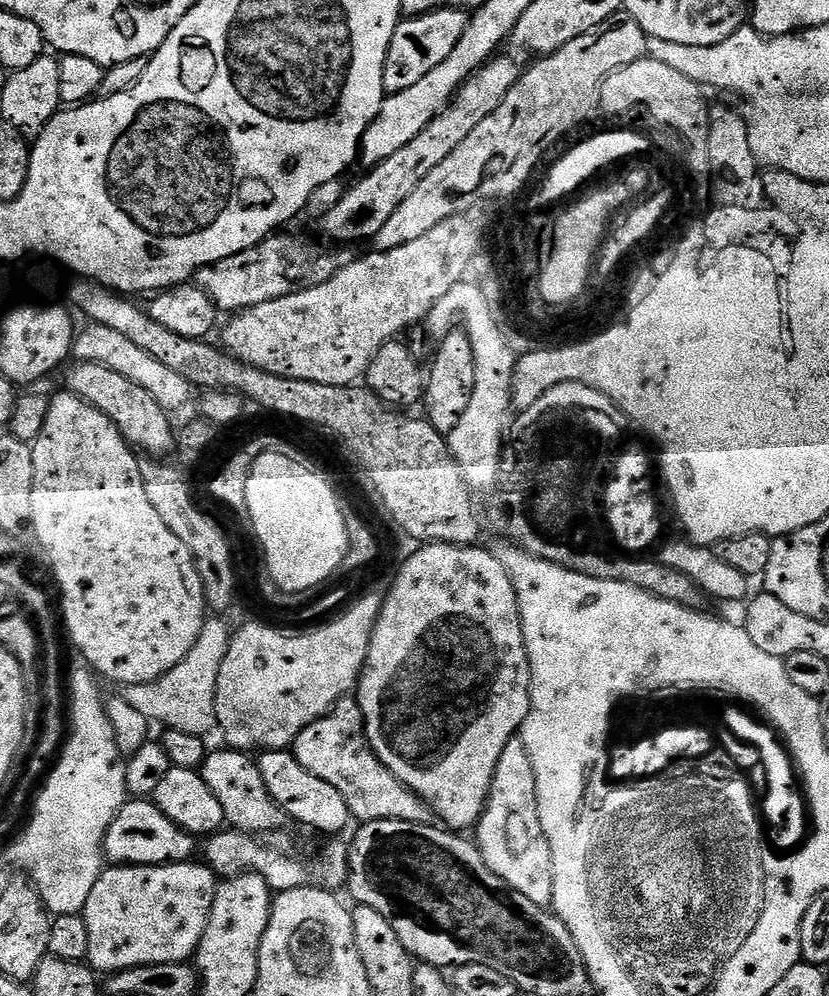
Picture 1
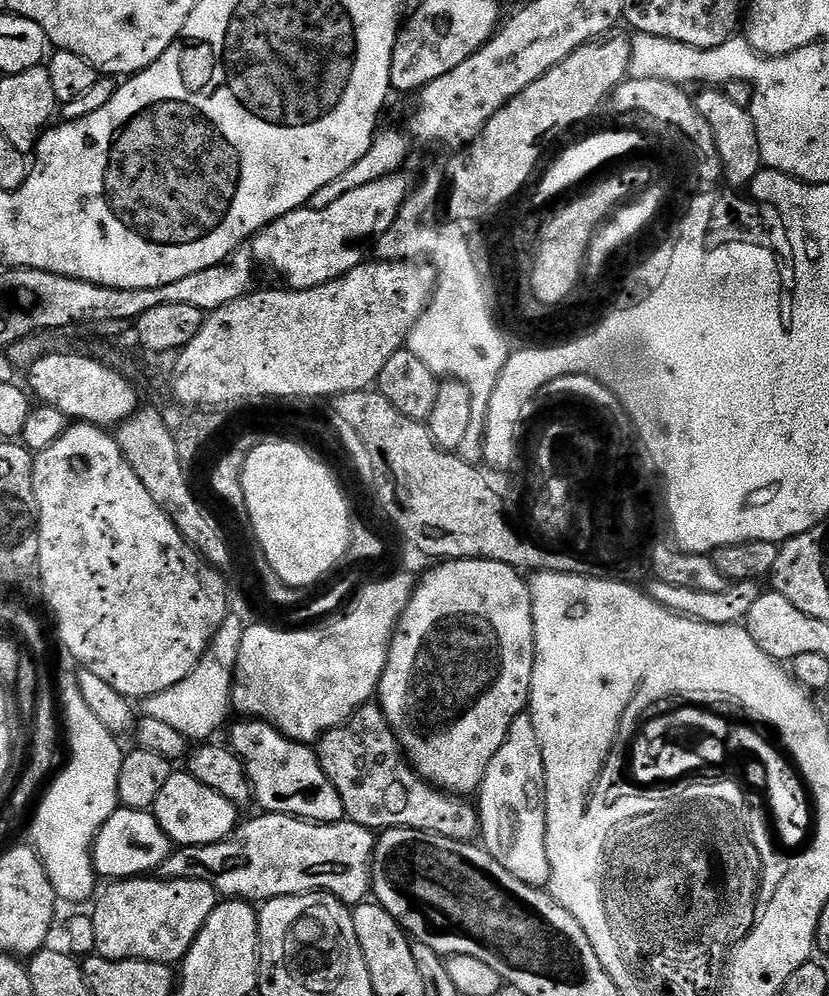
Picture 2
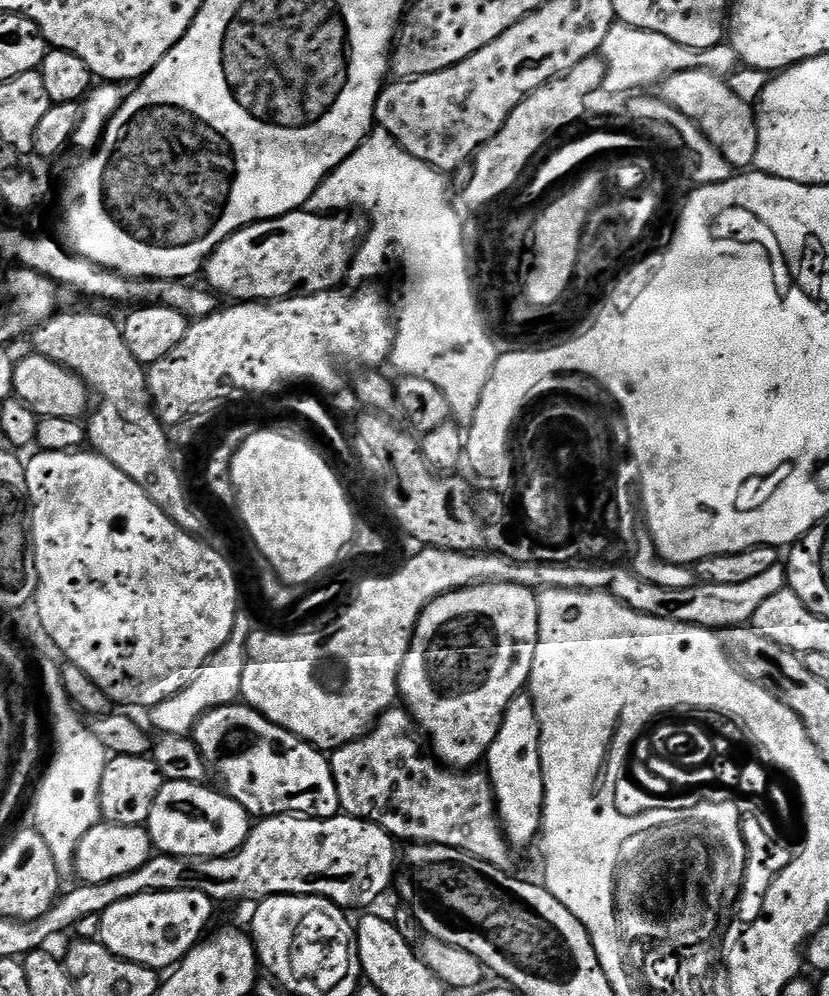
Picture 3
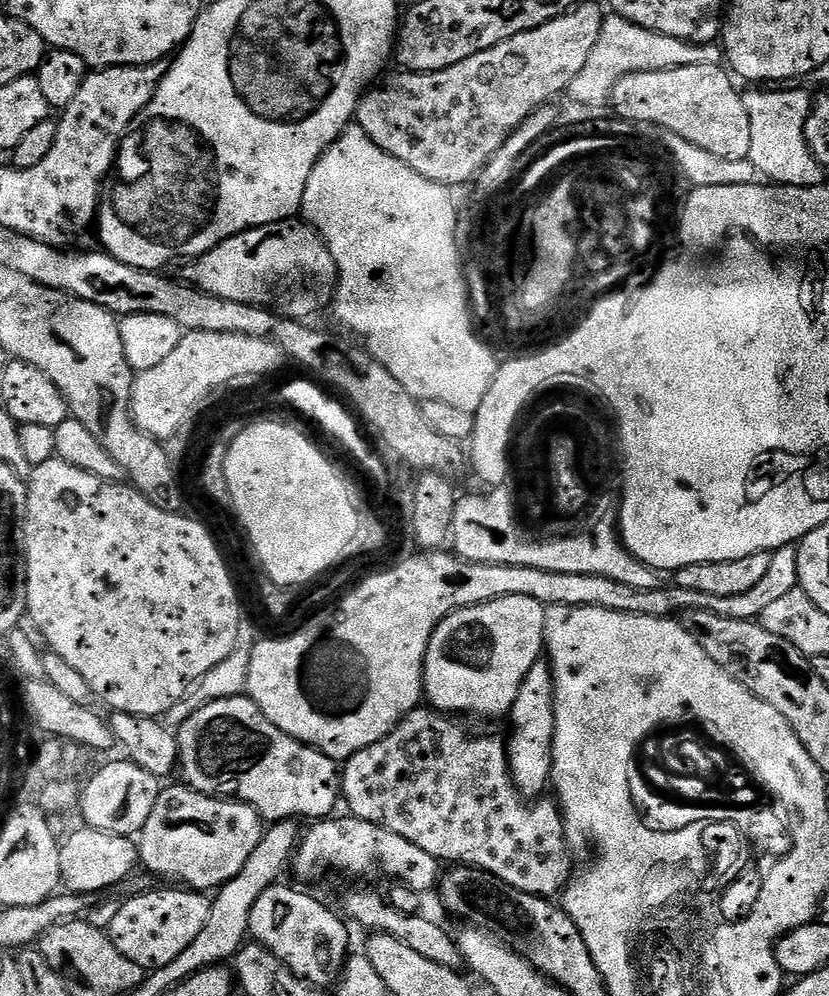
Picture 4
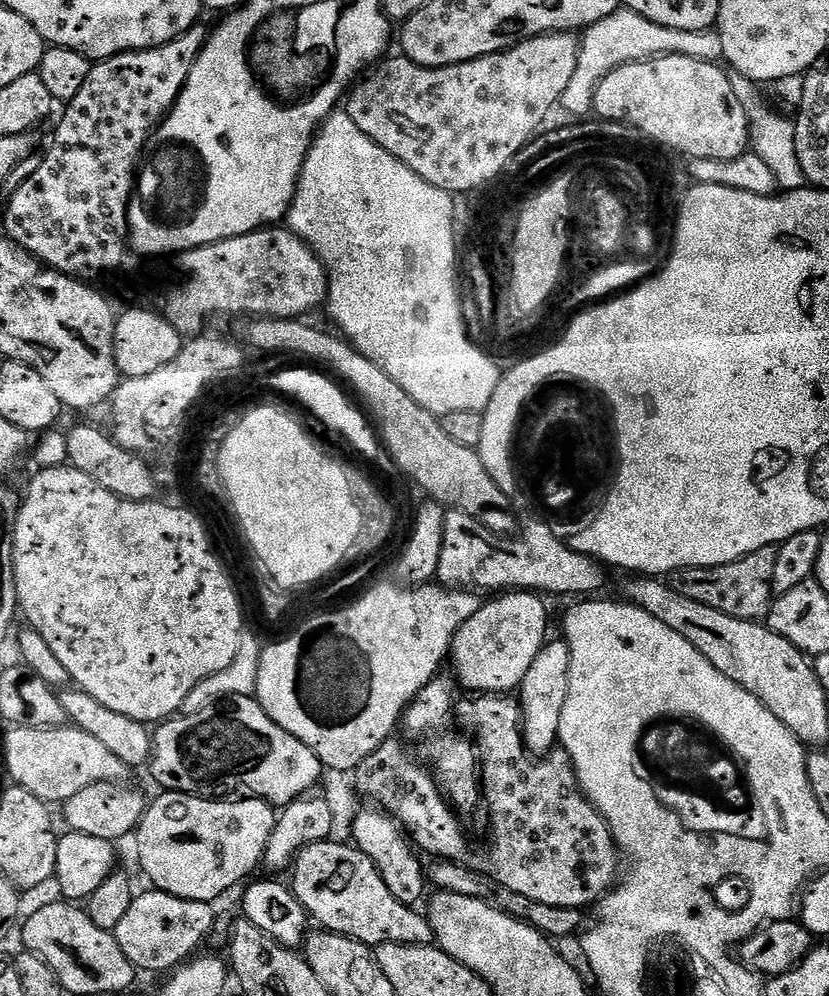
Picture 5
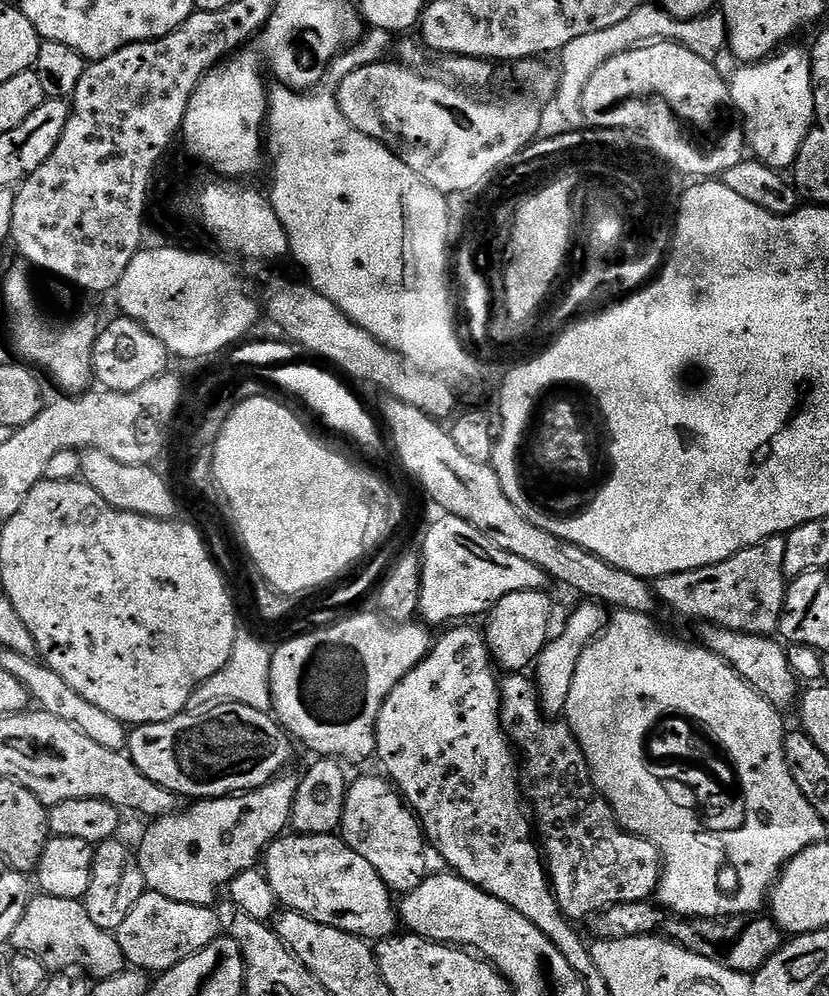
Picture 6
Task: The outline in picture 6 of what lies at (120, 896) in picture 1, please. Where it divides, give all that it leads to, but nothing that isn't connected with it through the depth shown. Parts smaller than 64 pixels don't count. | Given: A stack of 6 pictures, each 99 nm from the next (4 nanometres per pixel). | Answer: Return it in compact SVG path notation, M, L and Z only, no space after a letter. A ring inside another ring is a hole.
M148 890L142 898L138 898L138 902L134 902L134 910L126 914L122 926L116 928L114 935L118 946L122 946L125 961L131 967L139 968L141 972L159 974L178 966L182 958L190 958L190 954L210 946L210 942L222 933L215 907L174 902L174 898Z

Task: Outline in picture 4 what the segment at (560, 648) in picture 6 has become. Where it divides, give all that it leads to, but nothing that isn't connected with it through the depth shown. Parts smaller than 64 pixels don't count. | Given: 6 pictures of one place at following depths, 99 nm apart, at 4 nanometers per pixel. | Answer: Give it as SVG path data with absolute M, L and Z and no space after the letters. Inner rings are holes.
M540 659L530 666L530 674L514 698L510 713L512 737L507 737L508 768L512 771L512 780L521 796L540 798L545 795L544 787L549 787L552 778L552 749L556 738L556 715L552 707L556 701L556 685L552 683L552 665L547 659Z

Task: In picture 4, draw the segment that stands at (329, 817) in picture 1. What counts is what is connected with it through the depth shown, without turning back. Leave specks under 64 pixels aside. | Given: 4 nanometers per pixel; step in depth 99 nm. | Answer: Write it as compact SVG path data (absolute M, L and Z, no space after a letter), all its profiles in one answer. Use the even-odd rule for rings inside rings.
M247 695L231 696L202 706L186 722L179 725L176 741L180 747L179 771L184 771L183 783L196 792L217 798L235 798L239 803L255 808L261 820L296 820L309 816L309 821L319 822L331 817L342 800L342 772L337 761L331 760L317 748L290 738Z

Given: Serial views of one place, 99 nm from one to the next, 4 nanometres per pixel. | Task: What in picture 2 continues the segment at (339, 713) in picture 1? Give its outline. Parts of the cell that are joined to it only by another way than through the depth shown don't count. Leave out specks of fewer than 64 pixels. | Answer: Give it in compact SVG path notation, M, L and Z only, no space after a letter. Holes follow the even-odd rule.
M369 702L360 707L359 712L338 728L320 737L314 748L317 759L326 778L334 782L334 790L342 798L345 817L353 820L358 826L373 830L386 828L409 828L419 832L433 832L442 838L451 840L475 841L480 835L480 813L475 803L467 804L467 799L455 794L445 794L441 789L423 780L400 751L392 727L386 722L384 712L379 703Z

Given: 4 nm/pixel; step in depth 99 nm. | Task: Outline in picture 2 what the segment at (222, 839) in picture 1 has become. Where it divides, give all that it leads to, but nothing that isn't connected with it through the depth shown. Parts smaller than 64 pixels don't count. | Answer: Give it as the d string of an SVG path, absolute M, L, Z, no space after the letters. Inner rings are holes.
M273 812L259 815L245 824L244 821L237 823L235 830L225 840L193 848L177 847L160 865L159 875L166 880L201 880L214 886L221 897L249 902L273 900L279 896L307 896L310 892L323 892L349 906L365 903L369 899L372 851L376 848L373 829L358 826L347 818L336 824L318 824Z

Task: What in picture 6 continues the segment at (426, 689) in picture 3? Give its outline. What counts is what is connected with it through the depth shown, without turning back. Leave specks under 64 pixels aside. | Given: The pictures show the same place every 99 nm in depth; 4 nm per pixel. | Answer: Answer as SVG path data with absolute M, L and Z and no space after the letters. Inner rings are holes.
M547 591L515 592L506 594L487 613L488 625L483 625L484 639L492 651L492 659L501 669L509 673L524 672L538 657L550 639L548 627L552 624L552 600Z

